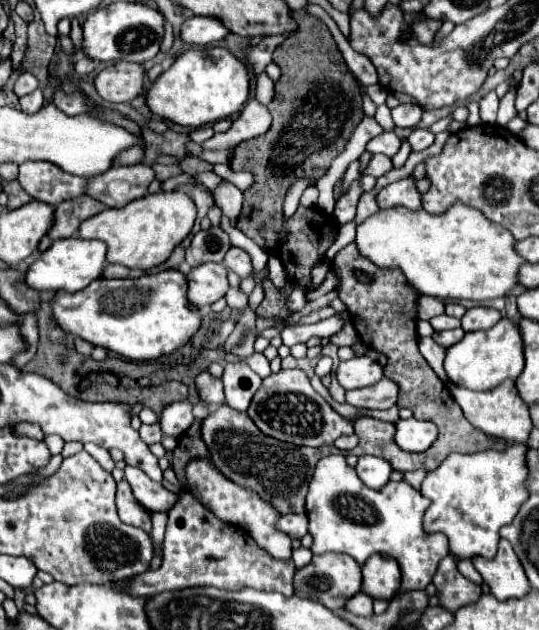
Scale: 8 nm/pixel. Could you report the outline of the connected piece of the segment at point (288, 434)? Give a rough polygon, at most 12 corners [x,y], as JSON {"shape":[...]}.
{"shape":[[300,369],[266,377],[248,415],[294,445],[354,433]]}

